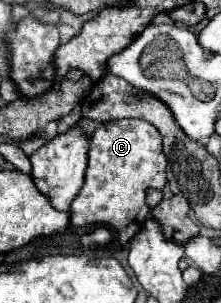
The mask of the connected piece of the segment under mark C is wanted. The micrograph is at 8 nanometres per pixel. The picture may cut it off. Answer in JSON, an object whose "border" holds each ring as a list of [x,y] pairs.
{"border":[[[121,119],[103,123],[91,135],[89,143],[91,149],[85,185],[81,187],[79,195],[73,199],[73,207],[69,209],[71,225],[83,227],[101,223],[117,231],[121,245],[127,245],[149,215],[149,207],[145,203],[145,189],[147,187],[159,189],[167,181],[165,179],[167,159],[161,151],[161,135],[151,123],[143,119]]]}

